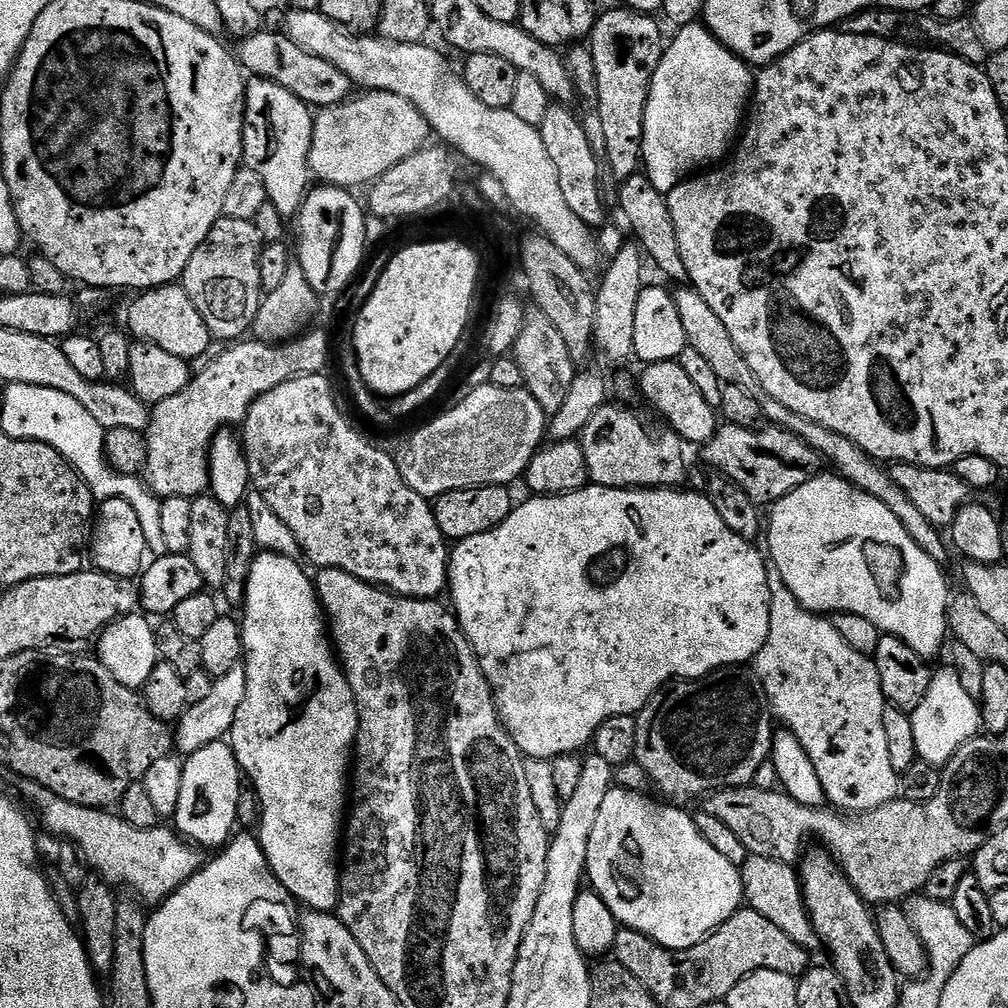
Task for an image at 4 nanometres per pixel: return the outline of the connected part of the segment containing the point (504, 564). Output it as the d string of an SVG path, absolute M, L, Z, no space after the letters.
M589 483L587 488L562 494L561 496L532 496L525 504L517 503L513 507L512 513L501 522L496 528L492 528L486 534L474 534L474 538L466 538L459 541L451 549L448 561L448 588L452 592L452 604L454 615L460 622L460 629L468 639L468 644L472 648L472 653L480 661L482 674L488 680L496 698L496 706L500 713L500 718L504 722L504 729L512 735L512 741L516 743L521 753L525 757L553 761L558 756L570 756L579 753L579 748L587 749L592 743L594 734L606 718L615 716L636 716L648 704L648 699L655 692L660 691L669 682L677 680L699 680L701 676L709 676L711 672L723 670L733 666L744 666L755 661L758 650L766 642L766 634L770 634L770 586L768 585L769 565L766 563L766 556L760 552L755 543L747 541L746 538L738 537L730 527L723 522L721 515L715 510L709 498L703 491L684 492L680 488L603 488L597 484Z

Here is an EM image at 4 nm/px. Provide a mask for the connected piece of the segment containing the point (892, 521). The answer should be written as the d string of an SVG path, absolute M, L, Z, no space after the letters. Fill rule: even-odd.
M839 474L831 475L815 476L771 505L772 517L766 520L766 552L771 567L808 612L845 612L866 618L866 622L874 622L883 635L906 642L914 654L933 658L943 650L944 639L950 636L950 591L948 580L940 569L943 568L941 561L930 558L930 554L926 554L926 550L906 534L906 526L902 526L902 522L898 522L888 507L878 502L878 498L858 490Z

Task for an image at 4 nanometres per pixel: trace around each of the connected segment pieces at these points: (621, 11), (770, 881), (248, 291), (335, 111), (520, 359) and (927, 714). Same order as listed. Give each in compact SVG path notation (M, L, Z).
M617 6L613 12L601 11L592 27L590 47L596 71L596 98L594 110L602 118L602 134L606 137L606 150L602 153L606 168L612 171L616 182L629 180L641 171L644 159L644 119L646 118L646 102L650 94L650 86L654 74L658 70L658 62L664 56L666 36L660 29L655 15L647 12L633 12L630 8Z
M749 855L748 861L740 869L740 877L744 883L744 899L747 907L758 910L762 918L774 922L778 930L782 930L798 946L809 950L821 947L818 934L814 930L808 908L804 905L804 892L800 888L797 869L791 864L783 864L774 858L762 858Z
M221 218L210 230L206 242L202 242L198 250L194 250L194 258L190 258L184 271L182 287L186 294L190 294L190 302L198 306L198 314L202 314L210 334L217 341L239 341L251 329L258 314L262 299L258 278L262 239L260 240L260 232L256 226L250 220Z
M364 90L359 94L353 95L341 104L319 109L315 113L316 121L311 121L312 145L308 171L315 179L316 176L320 179L317 181L321 185L349 190L356 190L359 184L371 185L382 174L386 174L386 170L398 166L398 162L410 158L429 143L430 129L426 118L415 106L406 102L406 98L398 98L398 94L371 90Z
M543 314L529 315L522 326L522 334L518 334L518 342L511 350L511 357L518 362L522 370L525 390L542 406L545 417L558 414L565 399L570 394L570 386L578 371L577 361L572 359L562 334L558 334L558 326L550 322Z
M951 666L940 669L937 667L933 671L930 695L922 698L922 706L915 708L910 715L914 722L917 757L937 766L949 764L956 751L966 742L976 739L982 728L979 703L970 698L966 690L962 690L962 681Z

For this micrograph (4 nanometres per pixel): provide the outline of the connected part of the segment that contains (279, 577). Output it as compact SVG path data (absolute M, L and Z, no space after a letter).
M261 551L248 568L248 585L244 587L244 603L242 605L242 638L244 639L244 658L242 667L246 674L246 698L242 706L238 706L238 714L232 723L230 743L236 760L240 763L240 771L245 777L252 779L251 787L260 800L260 823L258 839L266 854L266 862L270 870L286 886L286 890L297 905L313 912L335 913L336 904L340 901L340 870L338 867L338 845L342 840L342 825L346 820L346 781L350 776L350 761L354 756L353 745L356 743L356 731L360 725L358 706L354 698L354 690L345 676L343 667L330 643L326 631L326 617L320 606L320 598L316 595L316 586L311 575L304 573L305 565L299 559L284 557L282 554Z

